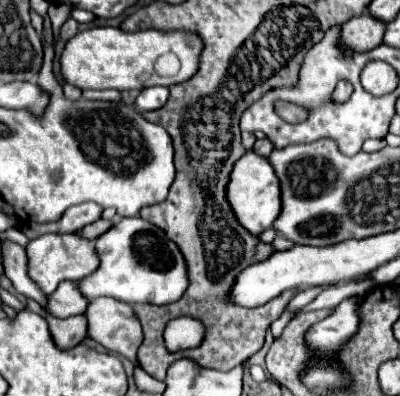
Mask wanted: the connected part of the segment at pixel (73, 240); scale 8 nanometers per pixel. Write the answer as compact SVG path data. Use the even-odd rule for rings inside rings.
M77 232L73 234L43 234L39 238L33 238L29 242L29 276L39 284L39 288L45 294L53 294L59 282L63 280L73 280L79 282L81 278L93 274L97 266L101 264L97 250L93 248L95 242L79 236Z

